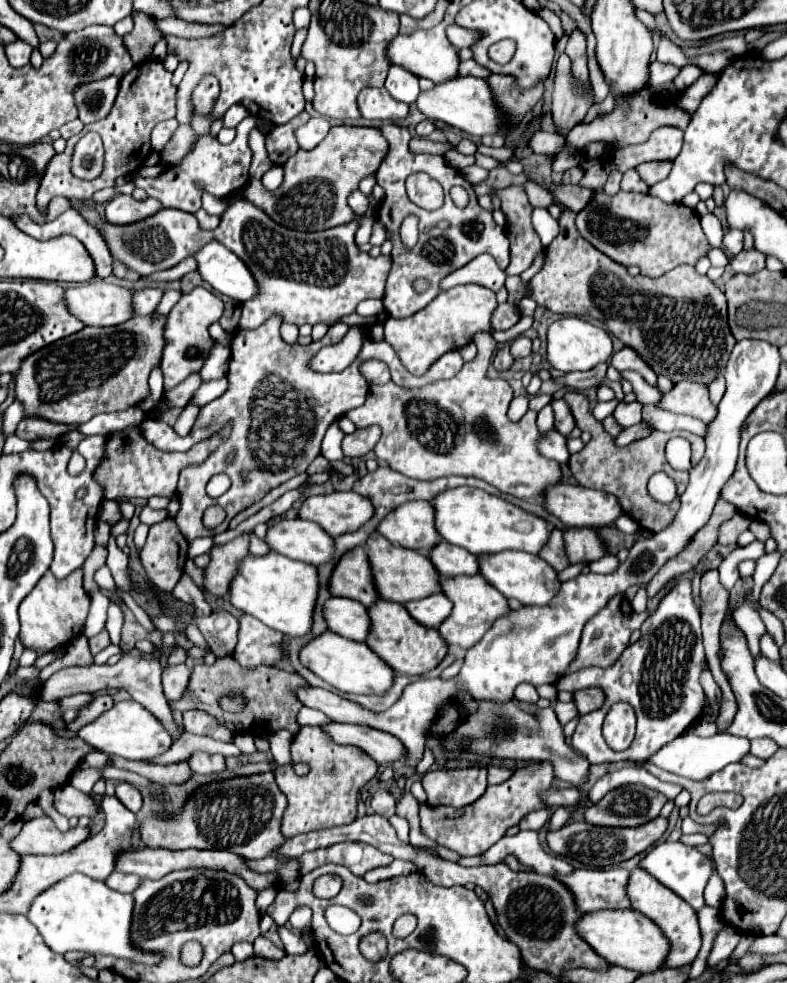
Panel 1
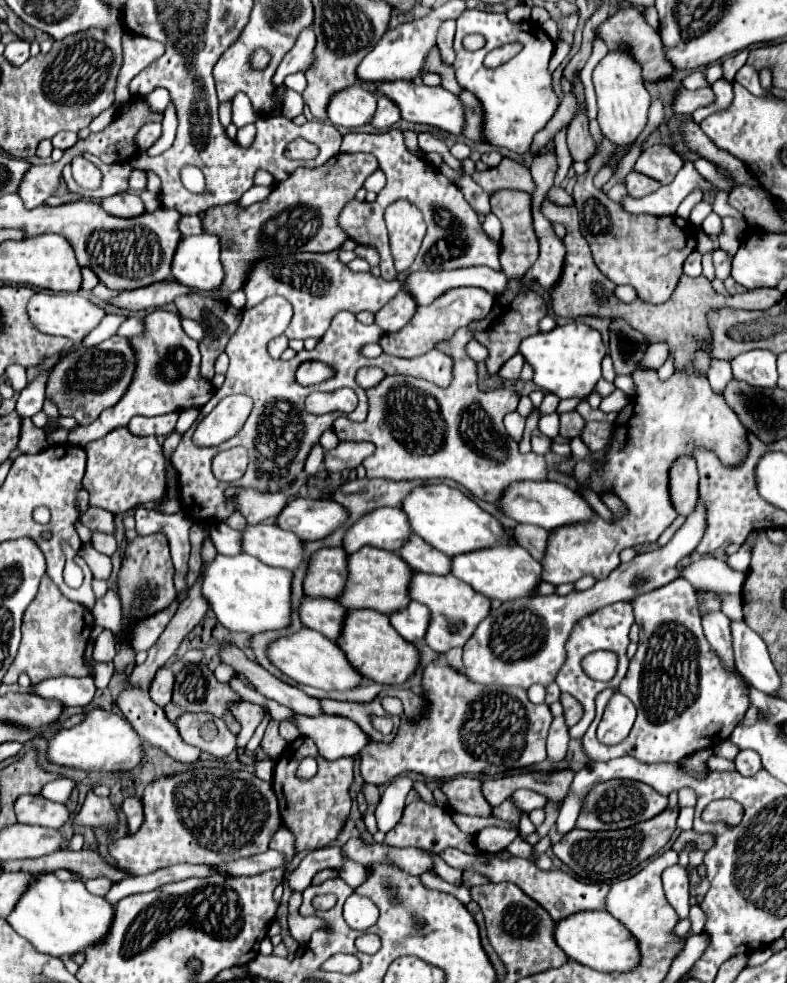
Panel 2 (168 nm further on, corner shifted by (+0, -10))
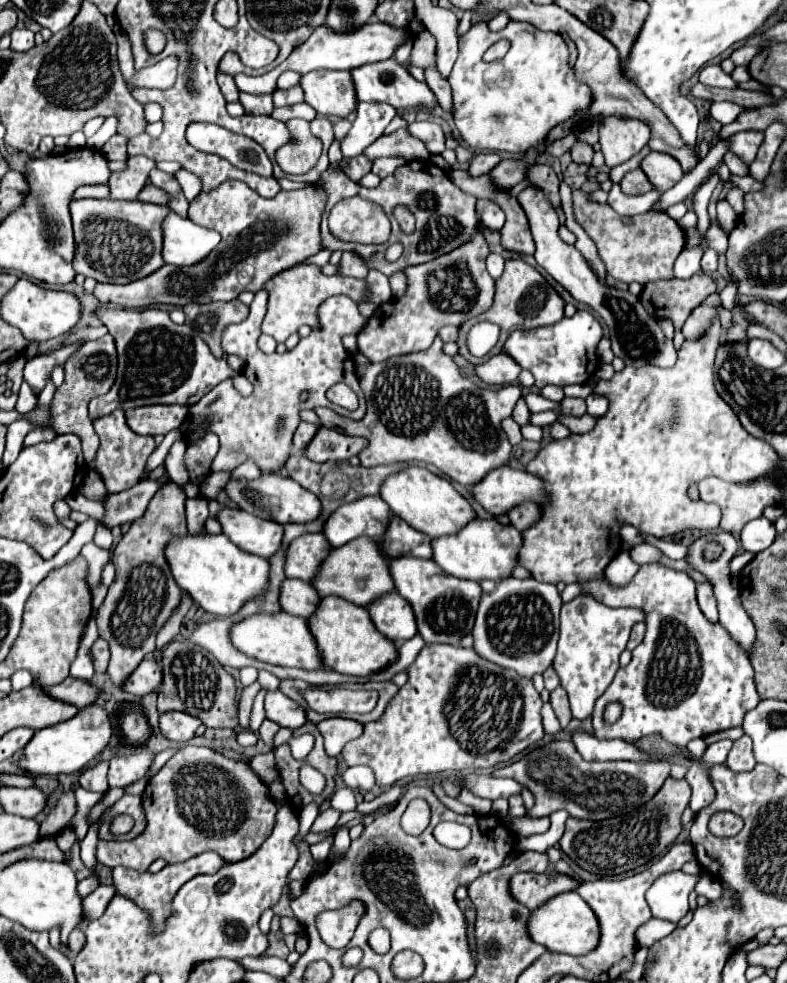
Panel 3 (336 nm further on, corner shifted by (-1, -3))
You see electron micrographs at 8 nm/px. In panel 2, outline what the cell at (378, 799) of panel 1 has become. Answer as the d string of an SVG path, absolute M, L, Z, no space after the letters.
M362 784L362 794L364 794L366 802L372 806L376 806L380 802L380 790L374 784Z

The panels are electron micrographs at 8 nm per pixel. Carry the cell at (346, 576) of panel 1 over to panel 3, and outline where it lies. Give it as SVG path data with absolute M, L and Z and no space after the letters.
M323 533L303 535L295 539L287 551L287 563L285 563L287 577L311 583L321 571L319 565L327 559L329 551L331 547Z

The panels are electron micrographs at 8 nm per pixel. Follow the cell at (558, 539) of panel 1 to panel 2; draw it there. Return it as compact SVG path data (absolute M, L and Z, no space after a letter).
M518 524L514 528L514 536L520 542L520 546L524 546L536 560L542 560L548 540L548 532L544 528L532 524Z

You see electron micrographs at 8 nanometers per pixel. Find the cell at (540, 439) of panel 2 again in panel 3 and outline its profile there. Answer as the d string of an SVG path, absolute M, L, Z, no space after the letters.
M521 397L519 401L517 401L517 405L515 405L515 409L513 409L513 415L511 415L519 425L529 425L529 419L531 419L531 411L529 411L529 407L527 407L527 403L525 403L525 399Z

